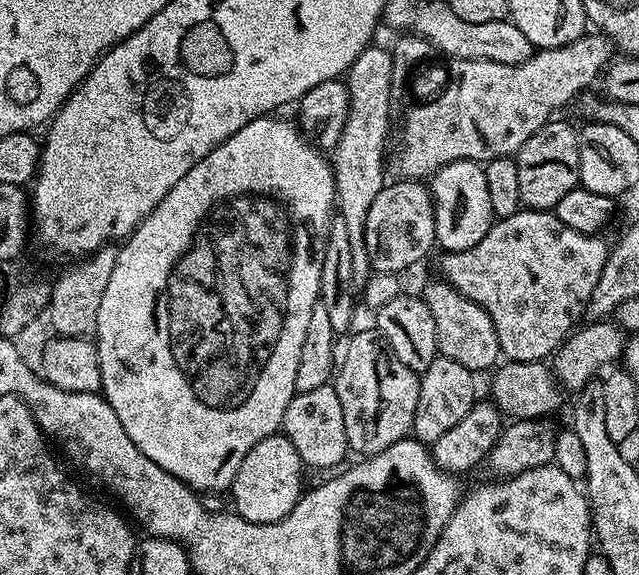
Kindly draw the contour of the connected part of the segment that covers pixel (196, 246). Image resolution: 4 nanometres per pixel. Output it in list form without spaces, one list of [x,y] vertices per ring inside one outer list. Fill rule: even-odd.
[[[268,114],[241,126],[241,130],[237,130],[237,134],[233,134],[228,140],[217,145],[205,158],[201,158],[201,162],[197,162],[197,166],[193,166],[193,170],[189,170],[189,174],[185,174],[185,178],[181,178],[181,182],[177,182],[177,186],[173,186],[173,190],[169,190],[165,199],[135,227],[135,231],[130,236],[122,241],[121,247],[117,251],[117,262],[113,266],[113,274],[109,278],[109,286],[105,286],[105,294],[101,298],[101,310],[97,310],[94,339],[99,345],[101,382],[103,383],[101,394],[107,399],[109,406],[113,406],[121,426],[125,426],[125,434],[129,434],[129,438],[133,438],[137,450],[141,450],[141,454],[153,458],[153,462],[157,462],[157,466],[161,466],[161,470],[173,474],[173,478],[185,482],[200,494],[206,494],[206,492],[226,493],[231,487],[233,478],[237,478],[237,470],[240,468],[242,460],[245,459],[245,454],[249,454],[249,450],[253,450],[253,446],[257,446],[257,442],[261,442],[261,438],[276,435],[282,429],[285,410],[296,394],[297,362],[301,362],[301,345],[305,342],[305,326],[309,326],[309,318],[313,315],[313,306],[320,303],[321,266],[327,245],[327,232],[331,229],[333,209],[337,204],[335,169],[331,167],[328,157],[314,143],[309,142],[308,137],[300,131],[294,119],[274,120],[275,118],[274,115]]]

